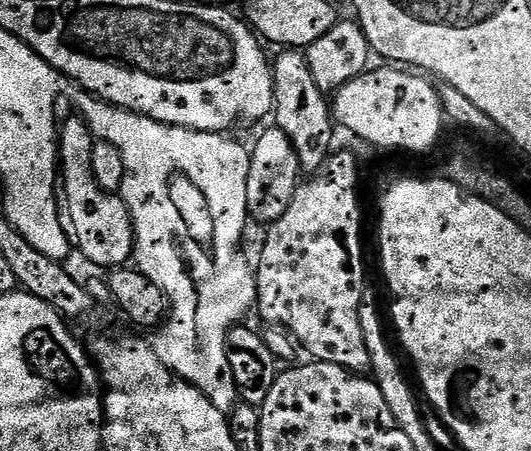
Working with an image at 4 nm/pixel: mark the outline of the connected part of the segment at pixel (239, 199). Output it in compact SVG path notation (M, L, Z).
M79 91L74 104L90 131L112 134L120 142L123 153L132 156L132 219L134 222L133 263L160 290L164 290L168 315L153 333L154 353L178 379L198 389L224 414L229 413L240 397L228 366L226 335L243 323L258 298L255 269L242 253L242 235L248 225L248 170L250 148L238 140L226 140L220 132L197 132L171 124L161 124L138 112L118 108L90 93Z

